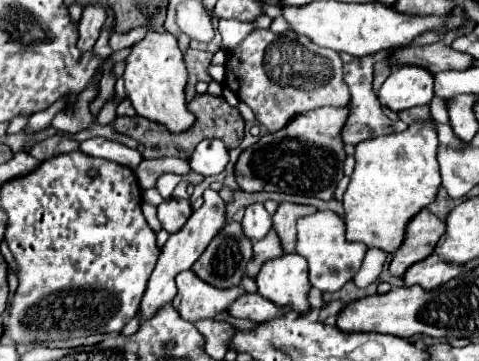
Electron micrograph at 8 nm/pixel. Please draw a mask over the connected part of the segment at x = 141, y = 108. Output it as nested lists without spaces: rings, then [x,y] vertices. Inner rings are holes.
[[[147,31],[147,35],[129,47],[129,55],[125,59],[123,81],[127,89],[127,97],[131,99],[137,115],[163,123],[169,131],[185,131],[193,125],[193,115],[187,109],[187,101],[183,95],[187,83],[187,71],[183,63],[183,53],[177,45],[177,39],[171,33]]]

